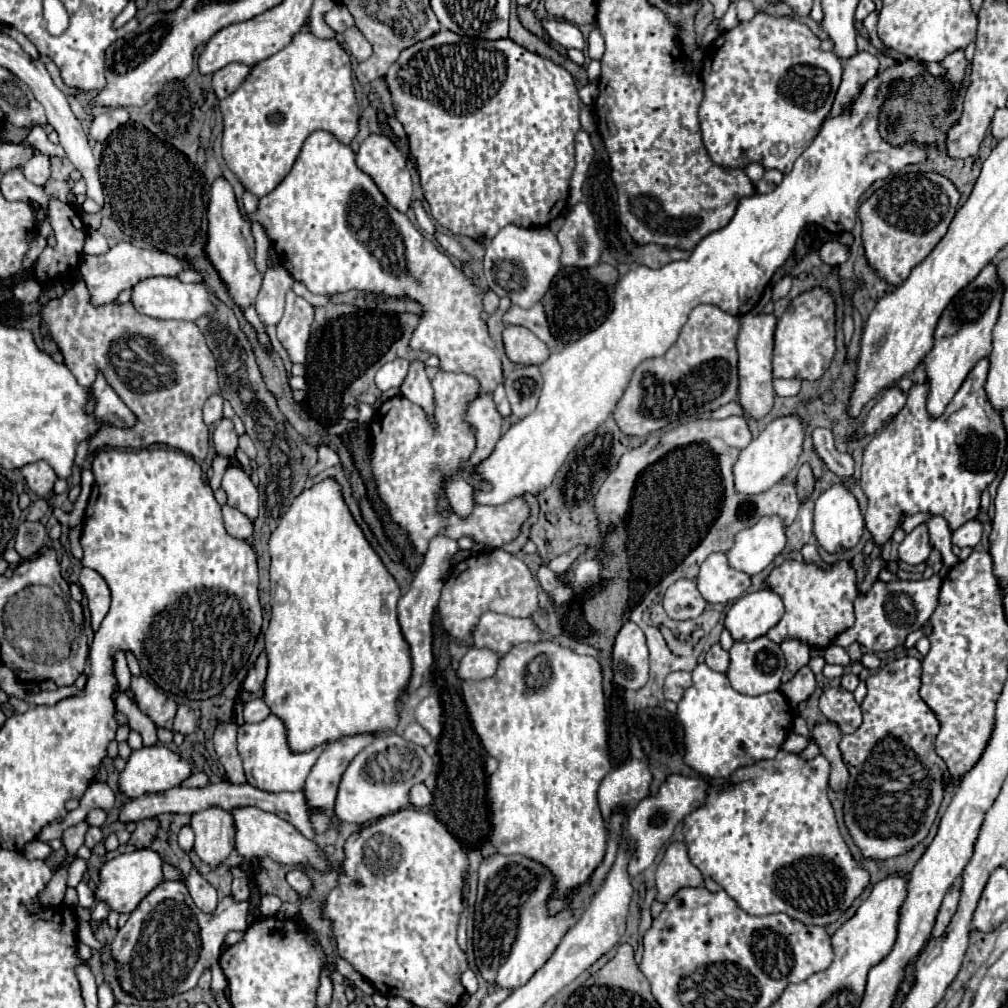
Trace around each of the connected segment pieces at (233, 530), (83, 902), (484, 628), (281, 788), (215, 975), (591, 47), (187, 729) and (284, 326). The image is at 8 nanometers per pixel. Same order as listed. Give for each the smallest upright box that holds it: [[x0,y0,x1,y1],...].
[[222,506,254,540],[76,880,94,908],[472,612,540,656],[238,714,324,792],[212,964,226,992],[588,26,604,60],[174,706,196,736],[278,292,314,364]]

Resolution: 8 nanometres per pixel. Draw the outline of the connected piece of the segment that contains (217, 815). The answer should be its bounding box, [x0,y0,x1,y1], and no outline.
[190,810,234,866]

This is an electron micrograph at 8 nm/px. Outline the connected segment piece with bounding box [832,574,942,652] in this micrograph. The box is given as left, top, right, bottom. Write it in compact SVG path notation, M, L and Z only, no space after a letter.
M934 574L928 580L918 580L918 582L902 580L902 582L892 584L892 582L876 580L866 594L856 596L856 602L854 602L856 622L854 622L854 626L846 628L844 632L834 636L832 644L846 648L852 642L858 642L872 652L892 650L892 648L900 646L910 632L920 630L928 622L928 618L932 616L932 612L938 606L940 586L942 586L942 578L938 574Z

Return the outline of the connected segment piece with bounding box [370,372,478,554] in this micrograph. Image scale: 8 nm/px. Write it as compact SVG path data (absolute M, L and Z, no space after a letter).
M438 372L432 386L436 396L436 428L430 426L420 406L414 406L402 396L384 402L370 422L374 440L372 472L378 494L386 502L392 520L408 532L408 538L420 554L426 554L430 538L440 534L446 526L446 520L436 512L436 492L442 474L448 474L448 468L454 472L458 460L466 460L476 446L474 432L464 422L464 412L468 402L478 394L478 382L466 374Z

